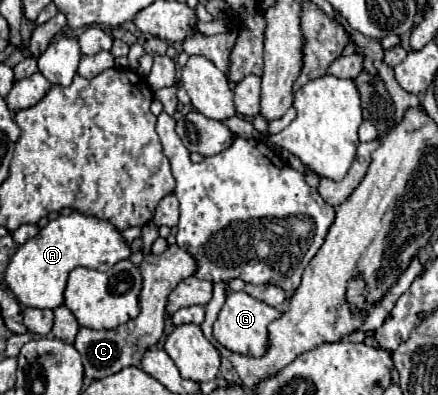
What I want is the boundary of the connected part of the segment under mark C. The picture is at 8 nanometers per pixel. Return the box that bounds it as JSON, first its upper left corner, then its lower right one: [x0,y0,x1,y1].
[74,245,196,379]

